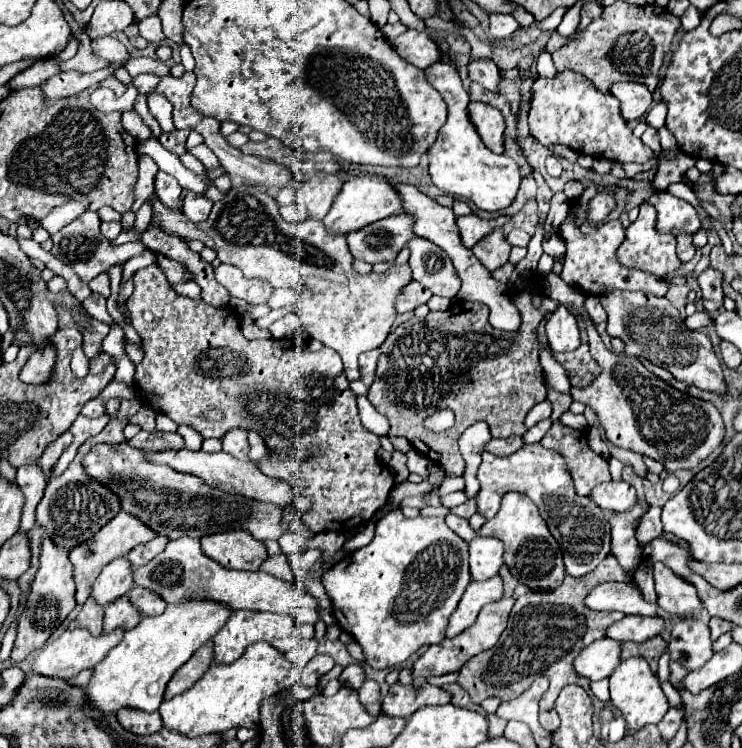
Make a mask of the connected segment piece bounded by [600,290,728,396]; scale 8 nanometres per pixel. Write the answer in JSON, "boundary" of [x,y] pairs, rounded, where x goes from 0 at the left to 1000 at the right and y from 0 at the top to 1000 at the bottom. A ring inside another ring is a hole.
{"boundary":[[[827,388],[814,393],[811,409],[819,417],[822,449],[833,449],[844,457],[844,473],[857,479],[871,479],[892,492],[898,492],[911,508],[941,516],[946,521],[978,529],[978,511],[973,503],[973,489],[965,471],[949,444],[935,444],[922,436],[916,417],[898,401],[868,390],[841,390]]]}

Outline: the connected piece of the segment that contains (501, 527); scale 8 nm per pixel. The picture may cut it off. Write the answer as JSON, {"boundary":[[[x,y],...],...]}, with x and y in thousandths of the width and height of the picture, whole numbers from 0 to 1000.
{"boundary":[[[682,660],[677,666],[674,682],[666,693],[660,693],[647,709],[647,717],[666,717],[679,725],[679,751],[687,759],[690,770],[695,770],[704,781],[717,789],[747,789],[763,770],[757,741],[752,725],[744,719],[736,698],[728,693],[722,674],[709,660]]]}

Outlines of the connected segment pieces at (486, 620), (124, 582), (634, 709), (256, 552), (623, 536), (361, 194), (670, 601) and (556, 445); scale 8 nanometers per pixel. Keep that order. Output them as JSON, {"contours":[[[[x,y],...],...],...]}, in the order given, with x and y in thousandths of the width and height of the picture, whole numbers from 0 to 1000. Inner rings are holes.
{"contours":[[[[677,799],[677,802],[671,802],[671,805],[663,805],[663,807],[658,807],[658,810],[650,813],[650,818],[647,818],[647,824],[644,824],[644,829],[642,829],[639,837],[633,837],[631,842],[625,842],[623,848],[617,848],[617,850],[612,850],[612,853],[598,853],[593,861],[582,861],[582,864],[558,885],[558,890],[555,890],[555,904],[558,904],[558,909],[566,912],[566,909],[574,909],[574,906],[580,906],[580,904],[596,904],[596,901],[615,898],[615,896],[620,896],[636,877],[642,877],[642,874],[647,874],[647,872],[663,866],[663,864],[671,858],[671,853],[674,853],[674,848],[679,845],[679,840],[682,840],[682,832],[685,832],[685,824],[687,824],[690,810],[693,810],[693,802],[690,802],[690,799]]],[[[173,746],[151,749],[146,757],[137,759],[135,770],[129,773],[124,783],[124,799],[132,807],[146,807],[178,789],[178,754],[173,754]]],[[[863,877],[838,882],[836,890],[822,901],[822,936],[836,949],[836,960],[844,965],[846,979],[865,973],[868,968],[889,965],[903,947],[887,904],[876,896],[873,885],[868,885],[868,880]]],[[[332,709],[275,717],[272,738],[310,762],[348,762],[361,743],[356,727]]],[[[857,674],[846,684],[833,684],[822,690],[825,703],[825,741],[833,746],[836,757],[841,762],[852,762],[857,751],[865,746],[865,735],[860,733],[860,725],[854,719],[854,706],[863,698],[863,690],[871,684],[871,674]]],[[[485,230],[482,235],[474,235],[472,241],[464,243],[458,259],[453,262],[445,283],[437,291],[437,299],[445,310],[458,310],[458,313],[469,313],[474,307],[485,307],[499,297],[515,294],[520,289],[536,286],[542,281],[542,270],[539,270],[539,259],[534,259],[531,246],[512,233],[496,233],[496,230]]],[[[892,751],[881,754],[881,775],[892,816],[911,821],[914,826],[927,826],[949,816],[941,789],[933,781],[922,778],[916,770],[906,767],[906,762]]],[[[744,567],[728,594],[760,610],[765,631],[771,634],[776,658],[782,663],[795,663],[803,647],[822,642],[817,612],[792,596],[787,578],[763,572],[760,567]]]]}

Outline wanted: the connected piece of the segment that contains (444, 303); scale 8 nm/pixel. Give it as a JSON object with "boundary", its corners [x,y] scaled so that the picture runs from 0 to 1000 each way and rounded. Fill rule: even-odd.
{"boundary":[[[582,396],[577,404],[575,408],[580,413],[580,416],[598,416],[604,414],[606,409],[611,406],[609,400],[593,397],[593,396]]]}

